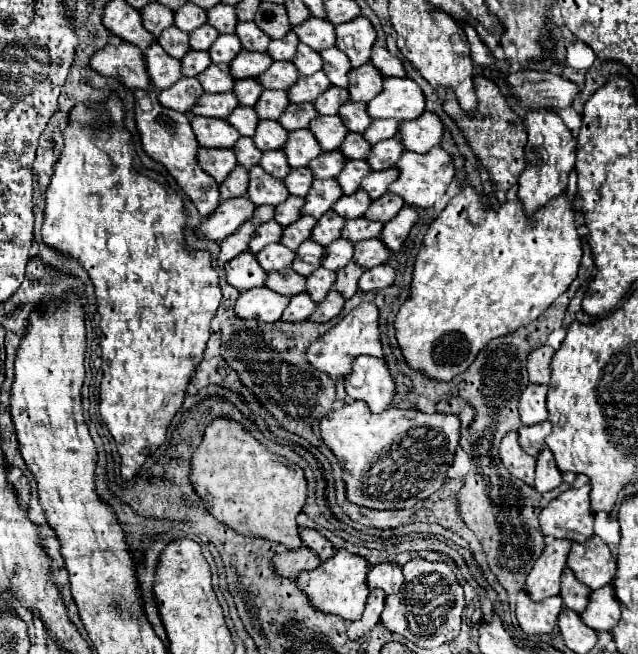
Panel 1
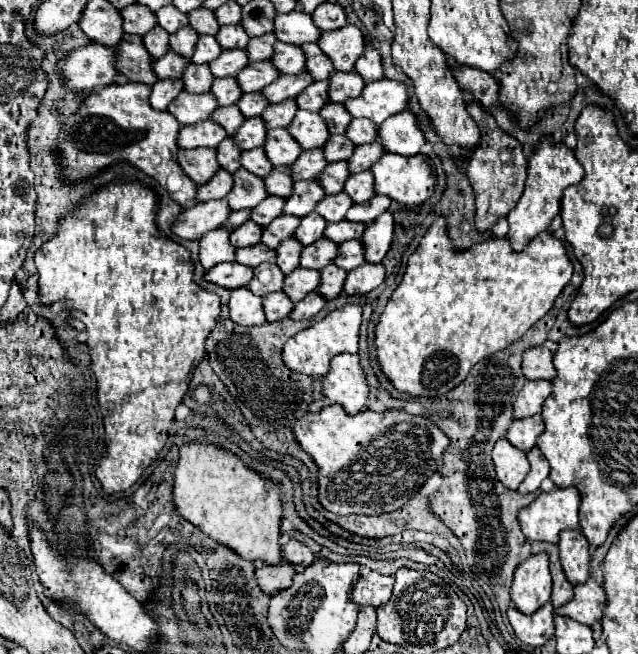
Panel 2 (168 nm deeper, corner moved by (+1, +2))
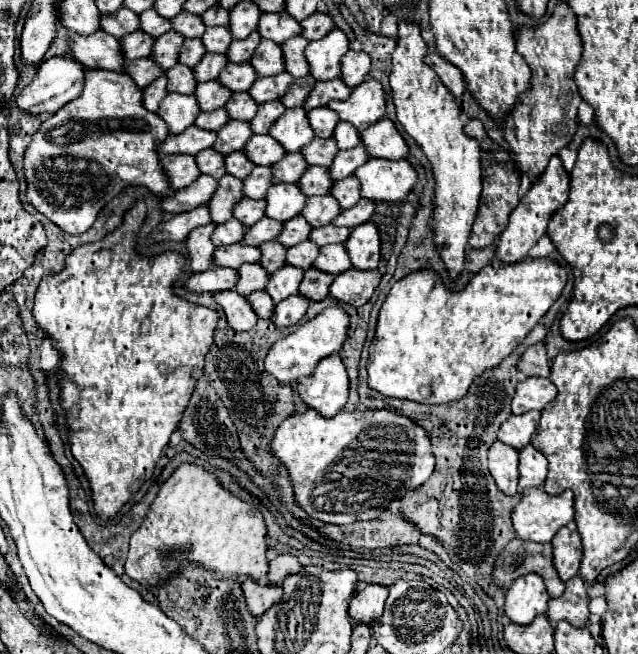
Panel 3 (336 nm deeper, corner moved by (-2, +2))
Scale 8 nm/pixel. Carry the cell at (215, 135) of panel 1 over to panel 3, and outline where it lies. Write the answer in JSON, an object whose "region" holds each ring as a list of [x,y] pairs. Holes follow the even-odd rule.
{"region":[[[189,126],[181,134],[169,134],[167,140],[159,146],[163,154],[197,154],[205,148],[211,148],[217,140],[217,134],[211,130]]]}

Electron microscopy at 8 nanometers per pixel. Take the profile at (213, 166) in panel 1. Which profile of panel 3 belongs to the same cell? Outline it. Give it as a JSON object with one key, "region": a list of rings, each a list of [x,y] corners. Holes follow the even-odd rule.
{"region":[[[163,154],[159,160],[161,160],[163,170],[169,176],[173,190],[181,190],[181,188],[193,184],[193,180],[197,180],[201,176],[201,172],[197,168],[197,158],[191,154],[177,154],[177,156]]]}

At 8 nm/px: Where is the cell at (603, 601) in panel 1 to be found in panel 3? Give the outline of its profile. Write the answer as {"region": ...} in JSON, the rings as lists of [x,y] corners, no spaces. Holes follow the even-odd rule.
{"region":[[[575,576],[565,586],[567,588],[561,598],[549,600],[547,616],[551,622],[569,620],[573,626],[581,628],[589,620],[589,596],[585,590],[585,580],[581,580],[581,576]]]}

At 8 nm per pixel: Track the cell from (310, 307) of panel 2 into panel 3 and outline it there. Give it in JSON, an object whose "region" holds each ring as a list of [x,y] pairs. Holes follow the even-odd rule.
{"region":[[[301,294],[289,296],[287,300],[283,300],[283,302],[279,302],[275,306],[275,324],[279,324],[279,326],[297,324],[305,316],[309,304],[311,302],[305,300],[305,296],[301,296]]]}

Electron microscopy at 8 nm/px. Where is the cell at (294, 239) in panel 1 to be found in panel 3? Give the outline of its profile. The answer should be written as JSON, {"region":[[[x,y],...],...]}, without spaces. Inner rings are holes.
{"region":[[[263,216],[257,224],[253,224],[247,234],[245,234],[245,244],[251,246],[261,246],[263,242],[269,242],[273,238],[277,238],[283,230],[283,222],[279,220],[269,220],[269,216]]]}

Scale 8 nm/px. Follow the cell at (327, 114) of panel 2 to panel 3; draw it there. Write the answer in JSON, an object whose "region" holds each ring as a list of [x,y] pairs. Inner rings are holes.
{"region":[[[321,106],[321,108],[313,108],[307,112],[311,128],[315,130],[315,136],[319,138],[331,138],[333,136],[333,128],[339,124],[337,120],[337,112],[333,112],[329,106]]]}

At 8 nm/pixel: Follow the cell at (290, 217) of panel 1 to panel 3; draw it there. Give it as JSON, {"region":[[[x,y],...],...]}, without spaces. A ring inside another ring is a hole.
{"region":[[[243,198],[239,204],[235,204],[233,216],[241,220],[245,226],[257,224],[257,220],[265,216],[265,200],[245,200]]]}

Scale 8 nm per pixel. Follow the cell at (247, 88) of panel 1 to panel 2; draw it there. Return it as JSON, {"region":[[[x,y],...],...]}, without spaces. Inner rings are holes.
{"region":[[[216,78],[210,86],[210,92],[214,94],[218,106],[230,106],[238,100],[238,96],[242,96],[242,90],[234,78]]]}

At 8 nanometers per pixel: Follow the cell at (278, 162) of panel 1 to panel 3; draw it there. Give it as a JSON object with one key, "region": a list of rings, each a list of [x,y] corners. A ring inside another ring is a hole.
{"region":[[[243,150],[229,154],[229,158],[225,156],[225,166],[227,166],[227,172],[237,178],[249,176],[249,172],[255,168],[255,164],[249,160],[249,156],[245,156]]]}

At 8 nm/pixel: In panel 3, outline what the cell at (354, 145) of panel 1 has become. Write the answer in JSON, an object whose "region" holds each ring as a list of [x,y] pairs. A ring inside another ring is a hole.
{"region":[[[315,138],[311,144],[303,146],[303,156],[311,166],[331,166],[333,156],[339,152],[337,142],[333,138]]]}

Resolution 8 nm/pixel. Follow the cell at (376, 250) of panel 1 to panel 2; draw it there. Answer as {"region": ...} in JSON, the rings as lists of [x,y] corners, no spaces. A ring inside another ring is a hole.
{"region":[[[348,240],[346,244],[338,246],[338,256],[334,258],[334,264],[346,272],[350,272],[352,268],[362,266],[366,260],[362,256],[362,244],[360,240]]]}

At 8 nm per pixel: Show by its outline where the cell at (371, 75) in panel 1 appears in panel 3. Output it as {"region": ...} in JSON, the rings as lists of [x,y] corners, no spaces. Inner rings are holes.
{"region":[[[341,78],[317,82],[313,92],[305,100],[305,110],[317,108],[317,106],[327,106],[329,100],[345,100],[351,92],[353,90],[349,86],[345,86],[345,82]]]}

